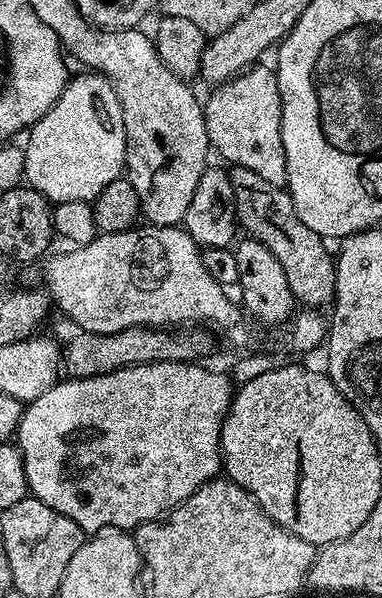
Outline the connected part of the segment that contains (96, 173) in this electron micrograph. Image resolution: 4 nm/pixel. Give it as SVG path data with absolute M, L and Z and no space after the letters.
M83 72L83 77L73 76L66 84L66 89L60 95L60 99L47 111L35 125L29 126L30 138L24 141L26 150L26 171L24 181L29 188L35 189L40 195L44 195L47 201L57 203L59 201L88 201L93 202L96 197L114 180L123 176L126 168L126 128L124 127L124 115L120 111L120 99L116 91L110 86L105 77L93 72Z

